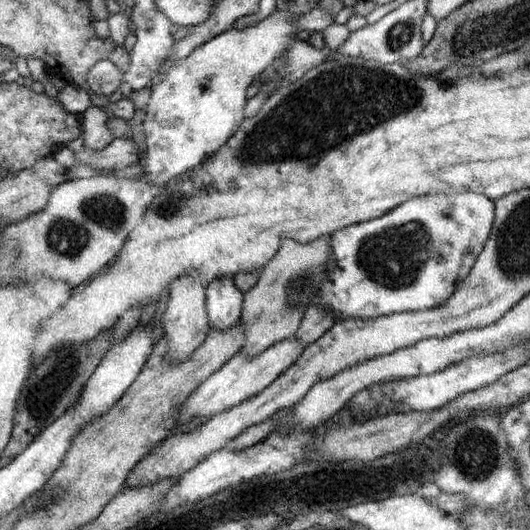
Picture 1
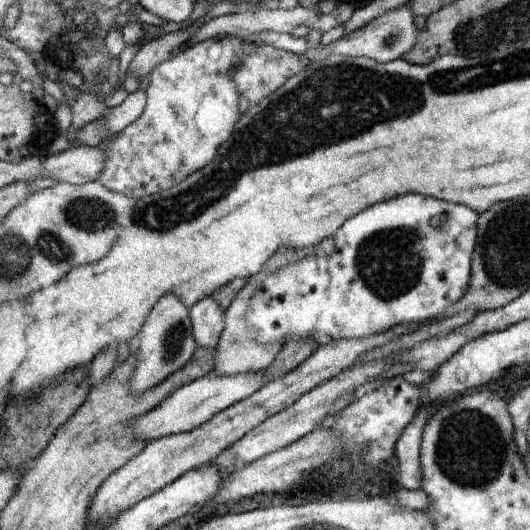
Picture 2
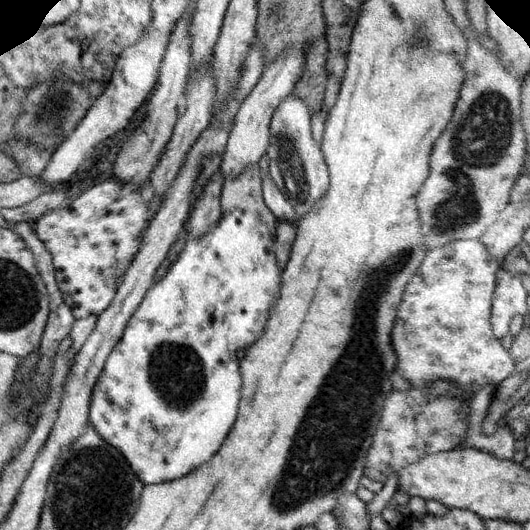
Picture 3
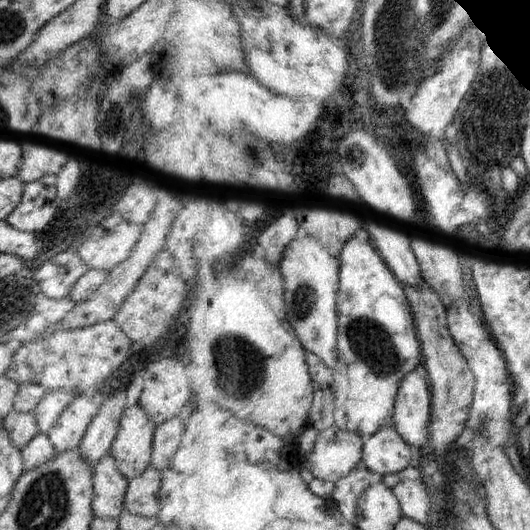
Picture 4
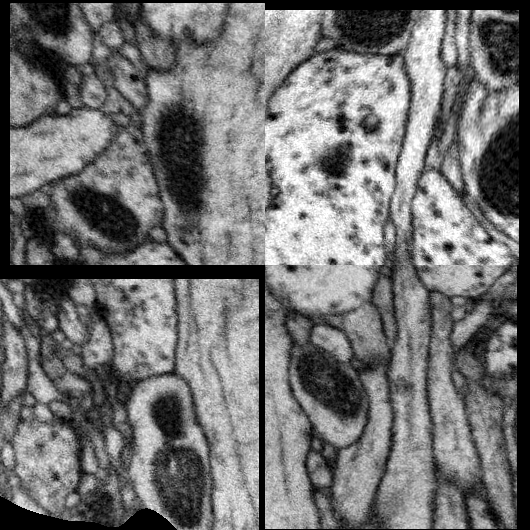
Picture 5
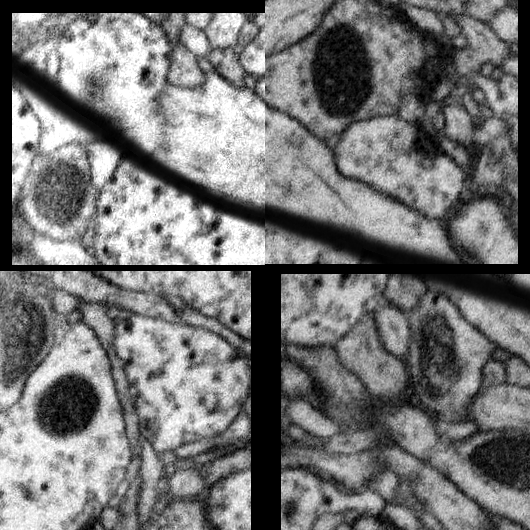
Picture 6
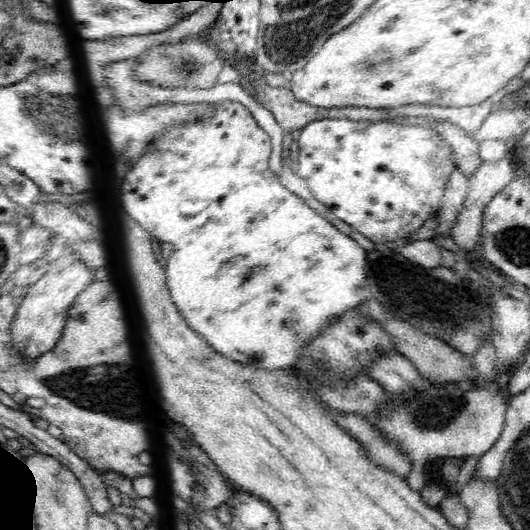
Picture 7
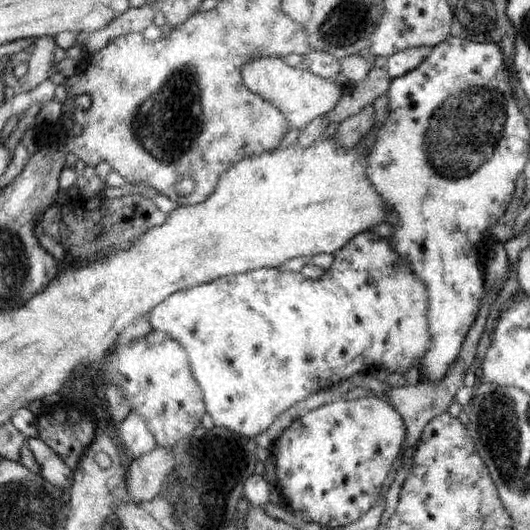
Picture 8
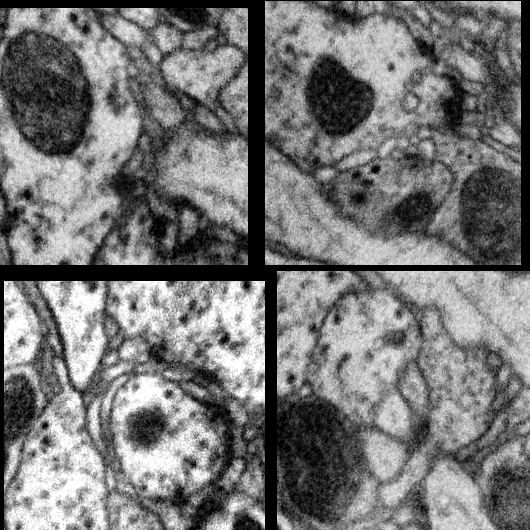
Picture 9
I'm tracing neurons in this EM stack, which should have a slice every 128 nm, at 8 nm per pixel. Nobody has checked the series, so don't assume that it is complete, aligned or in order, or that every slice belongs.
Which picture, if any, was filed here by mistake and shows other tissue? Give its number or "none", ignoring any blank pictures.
4

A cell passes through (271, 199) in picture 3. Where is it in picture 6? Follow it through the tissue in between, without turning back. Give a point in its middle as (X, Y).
(393, 334)

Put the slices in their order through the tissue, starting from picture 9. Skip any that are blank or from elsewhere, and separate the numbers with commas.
9, 8, 7, 6, 5, 3, 2, 1

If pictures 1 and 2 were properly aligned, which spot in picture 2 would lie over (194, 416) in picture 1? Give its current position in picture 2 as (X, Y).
(191, 416)

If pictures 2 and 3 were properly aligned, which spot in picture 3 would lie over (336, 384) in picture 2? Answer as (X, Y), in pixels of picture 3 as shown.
(148, 248)

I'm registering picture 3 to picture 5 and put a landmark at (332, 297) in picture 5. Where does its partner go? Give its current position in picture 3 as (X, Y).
(255, 221)

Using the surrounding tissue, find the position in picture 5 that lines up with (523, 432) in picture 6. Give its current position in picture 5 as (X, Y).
(360, 513)

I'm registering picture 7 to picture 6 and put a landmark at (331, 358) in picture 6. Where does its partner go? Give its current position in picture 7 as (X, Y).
(380, 287)

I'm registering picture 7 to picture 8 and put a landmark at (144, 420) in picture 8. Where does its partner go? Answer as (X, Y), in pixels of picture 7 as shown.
(397, 376)

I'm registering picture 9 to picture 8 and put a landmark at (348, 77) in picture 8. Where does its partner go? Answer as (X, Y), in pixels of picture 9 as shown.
(161, 44)

